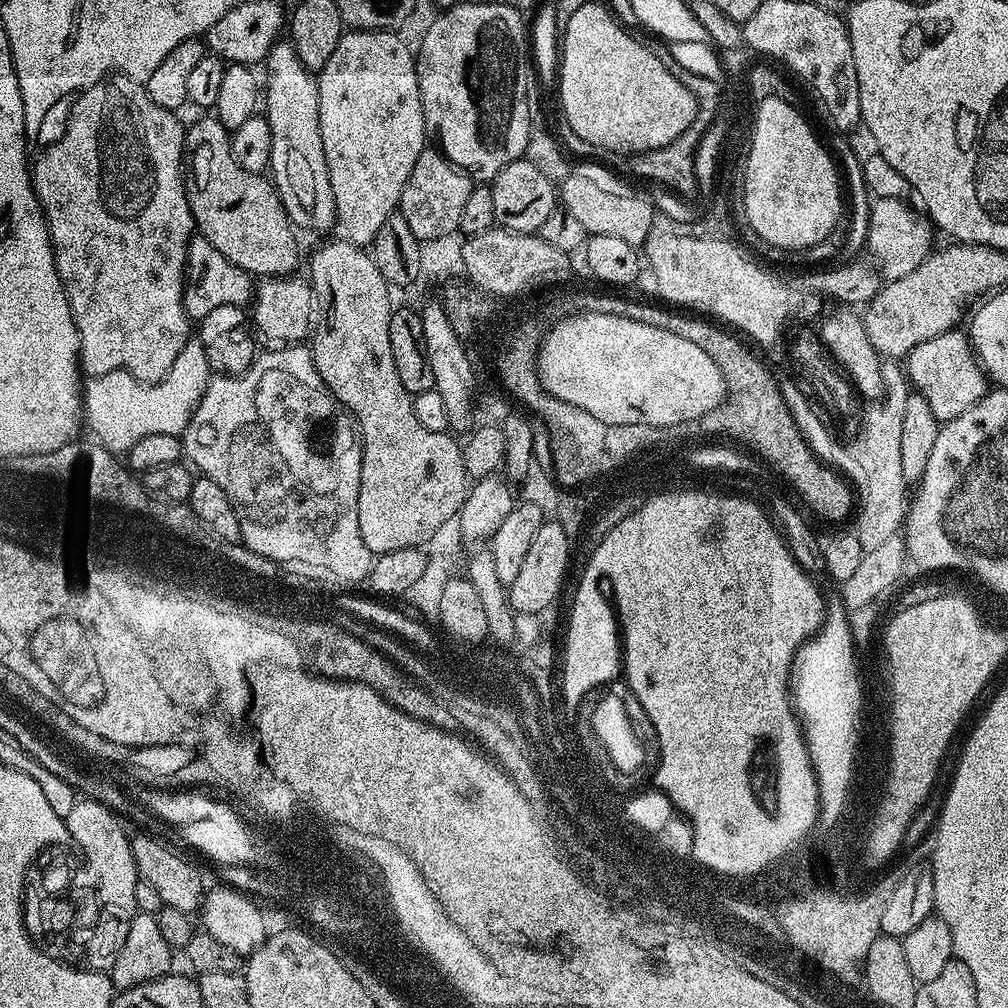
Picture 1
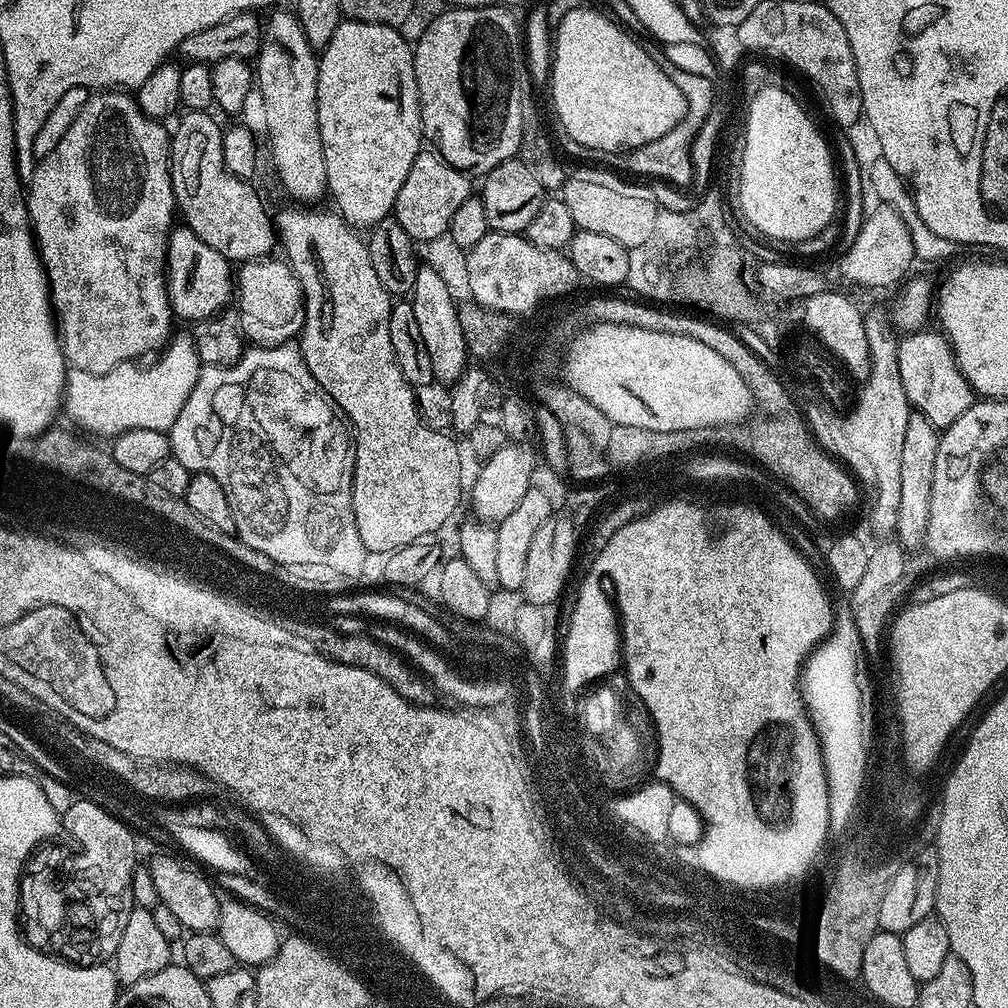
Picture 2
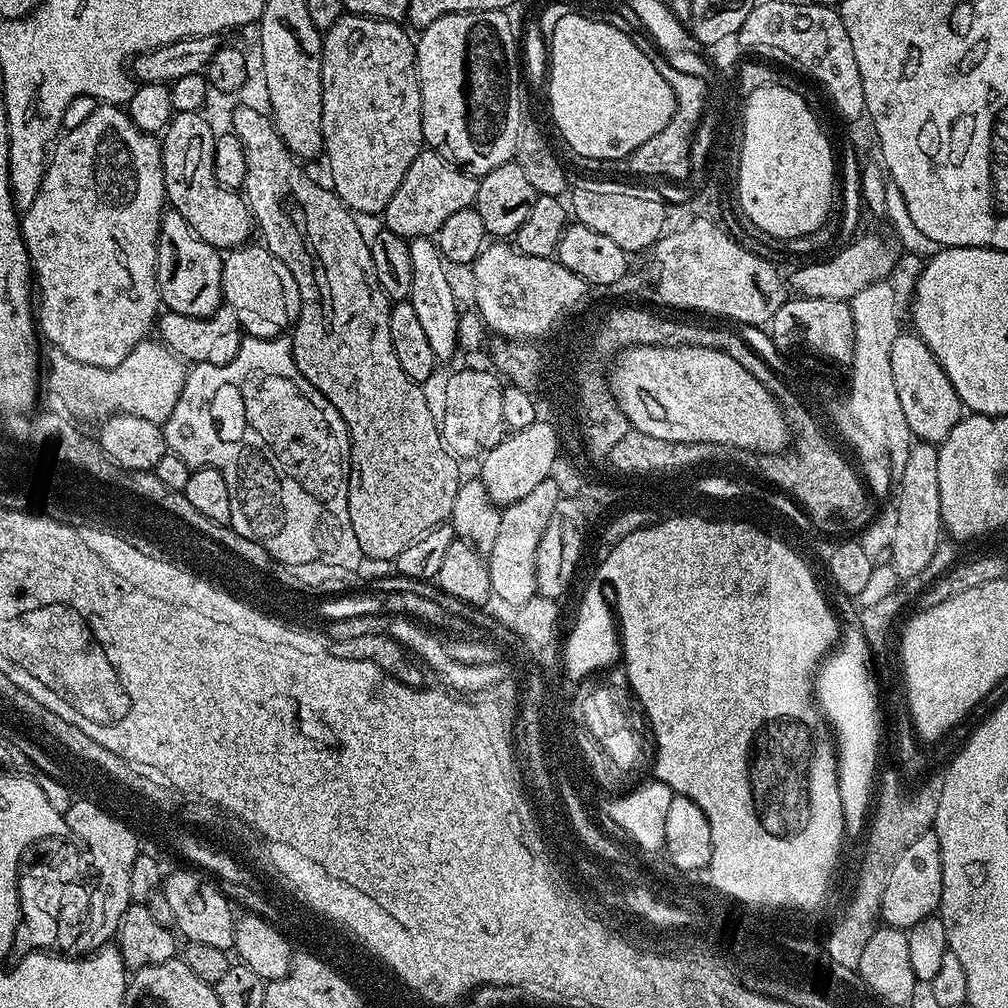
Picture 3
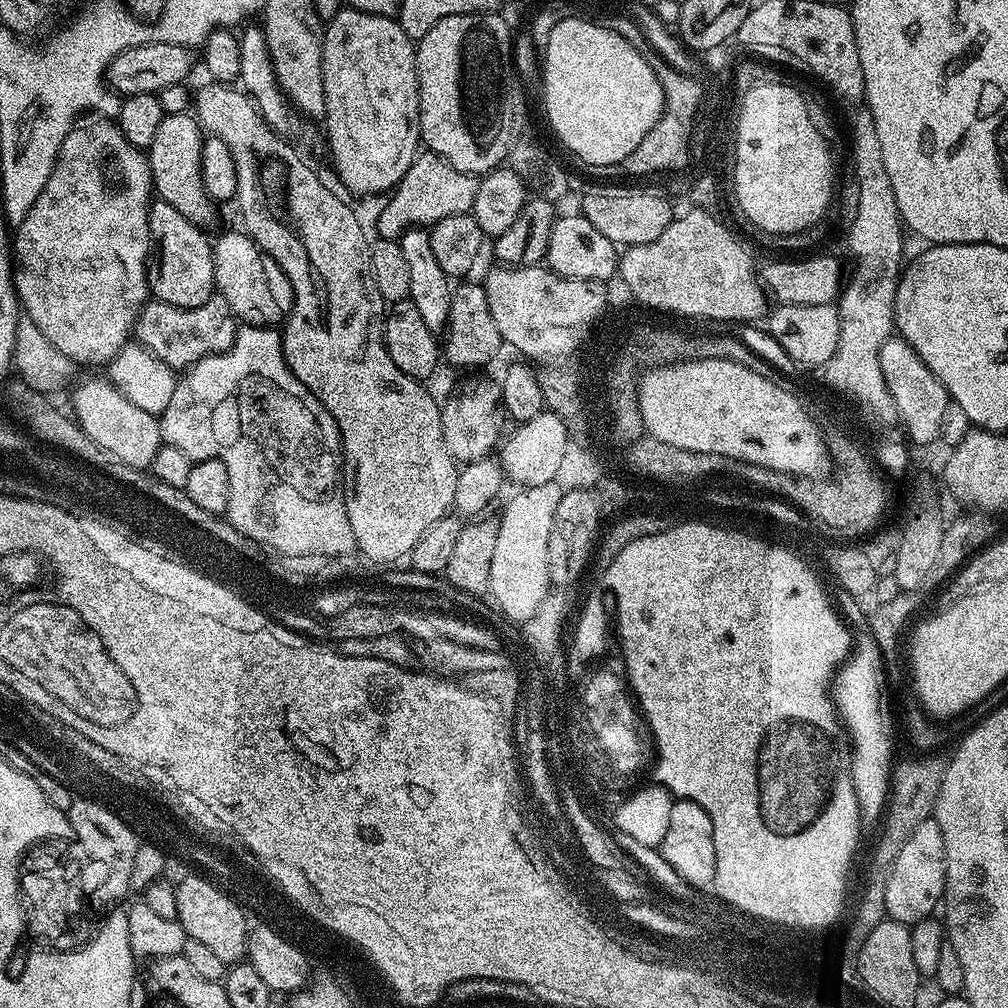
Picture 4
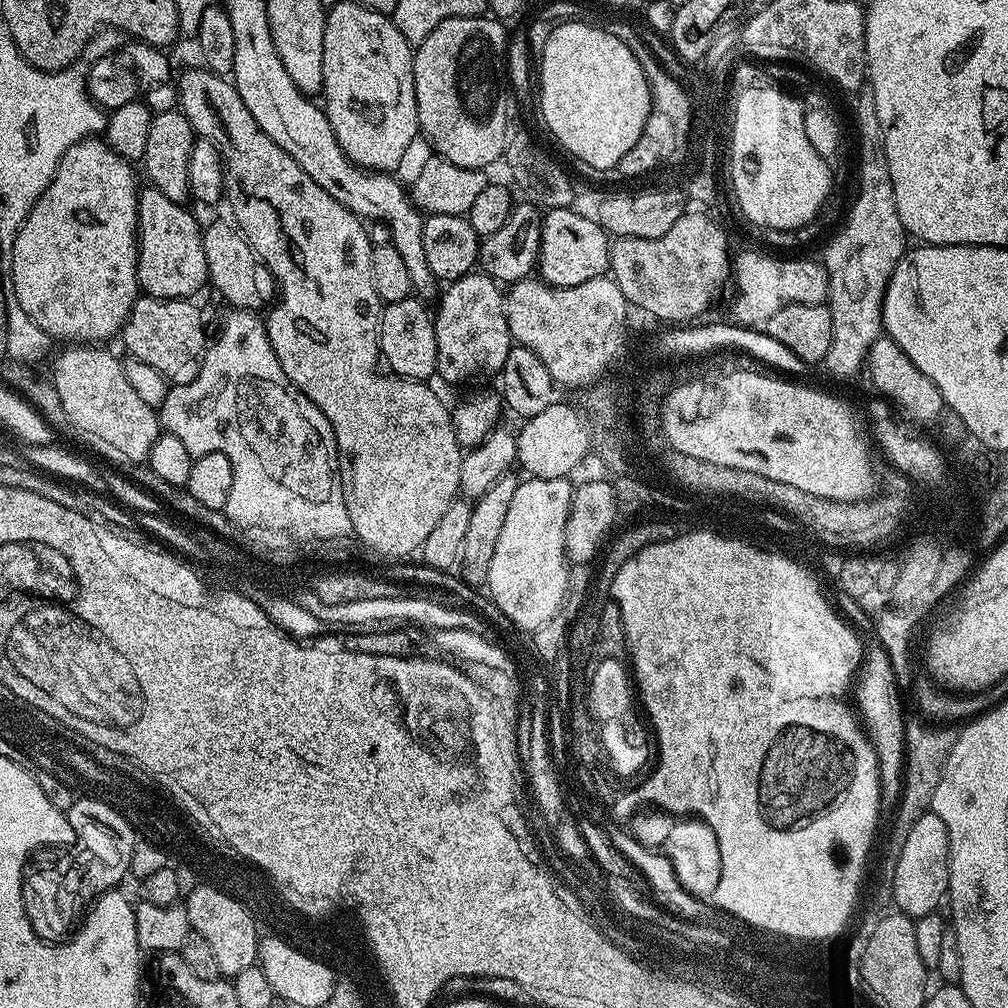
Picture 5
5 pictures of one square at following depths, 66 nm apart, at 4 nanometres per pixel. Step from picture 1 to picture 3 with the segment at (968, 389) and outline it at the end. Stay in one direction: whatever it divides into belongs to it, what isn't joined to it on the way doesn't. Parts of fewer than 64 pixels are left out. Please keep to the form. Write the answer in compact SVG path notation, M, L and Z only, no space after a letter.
M908 330L901 331L900 336L894 338L894 346L890 346L890 370L894 373L895 389L913 437L927 444L940 445L962 415L960 399L946 370L942 370L926 342Z

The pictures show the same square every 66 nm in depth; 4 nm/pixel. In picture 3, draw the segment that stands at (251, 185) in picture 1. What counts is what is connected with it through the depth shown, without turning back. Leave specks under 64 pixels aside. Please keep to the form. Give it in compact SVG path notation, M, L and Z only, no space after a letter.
M177 112L162 133L160 154L164 194L171 211L182 214L186 222L210 246L221 250L249 243L254 232L252 212L239 191L223 188L214 178L214 142L217 133L203 120L200 112Z

